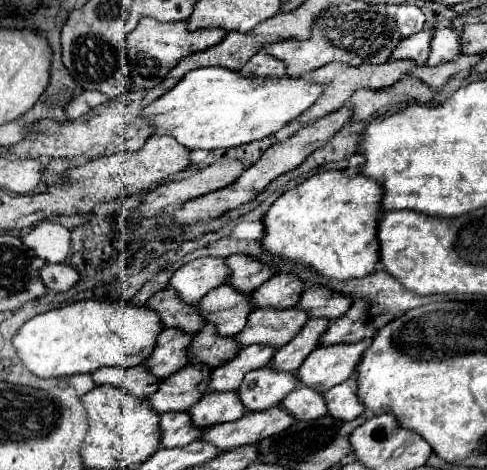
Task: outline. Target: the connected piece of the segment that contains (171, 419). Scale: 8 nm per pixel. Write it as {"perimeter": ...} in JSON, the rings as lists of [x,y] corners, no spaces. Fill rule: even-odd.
{"perimeter":[[[166,412],[160,416],[160,448],[180,448],[200,438],[200,430],[192,428],[186,412]]]}

